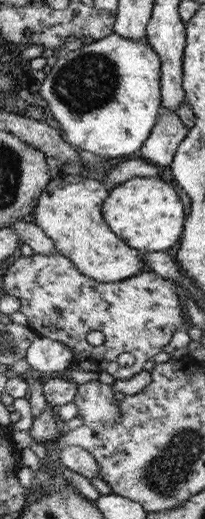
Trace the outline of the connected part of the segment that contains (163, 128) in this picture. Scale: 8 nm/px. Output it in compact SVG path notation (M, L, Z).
M162 107L149 140L139 149L139 156L153 165L170 166L178 146L188 135L189 130L177 113Z

